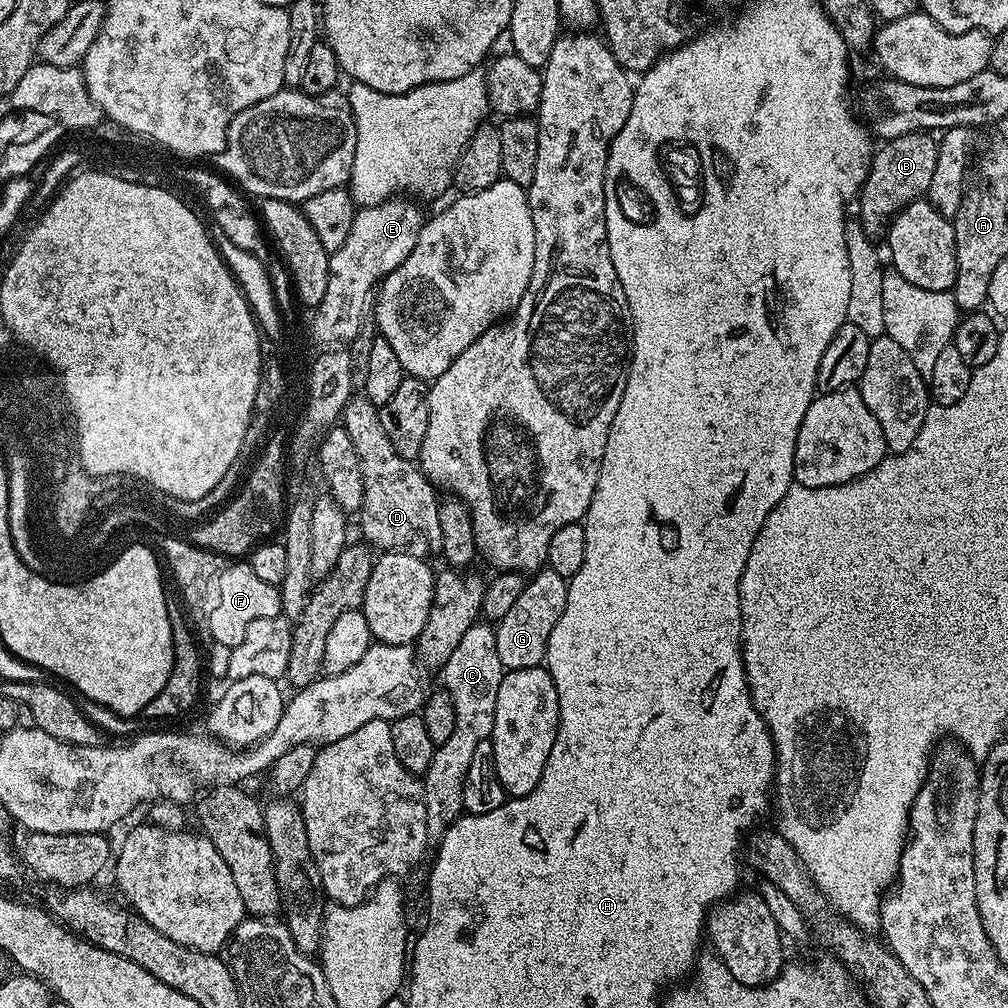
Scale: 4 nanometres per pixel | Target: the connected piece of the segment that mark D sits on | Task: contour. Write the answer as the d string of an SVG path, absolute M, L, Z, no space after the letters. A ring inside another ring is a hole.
M363 394L353 395L344 407L342 426L350 434L350 442L354 442L354 450L358 450L358 462L362 466L364 497L358 519L360 519L360 532L365 536L363 539L380 552L408 551L415 556L427 557L431 548L432 551L439 550L442 546L442 526L438 526L440 500L437 489L413 461L402 458L402 454L394 450L390 438L386 438L386 430L382 430L379 407L369 402L368 397Z

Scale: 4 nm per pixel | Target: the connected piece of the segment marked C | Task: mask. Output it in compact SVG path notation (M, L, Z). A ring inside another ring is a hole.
M488 622L472 624L462 642L454 646L454 654L446 658L442 688L454 698L454 734L450 734L448 741L437 744L430 766L422 774L429 837L443 836L464 812L462 790L466 770L470 770L470 758L474 758L478 742L489 739L494 730L494 706L498 706L498 686L502 686L505 671L498 658L495 627Z

